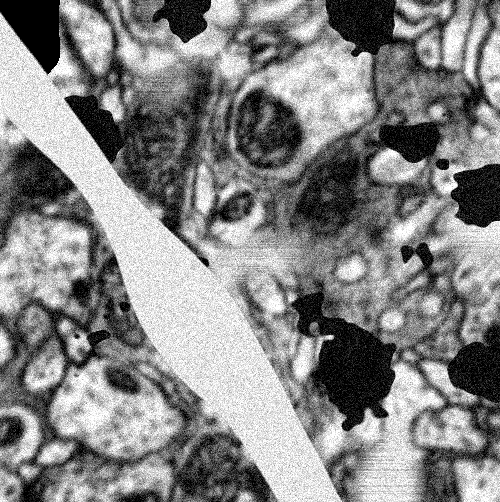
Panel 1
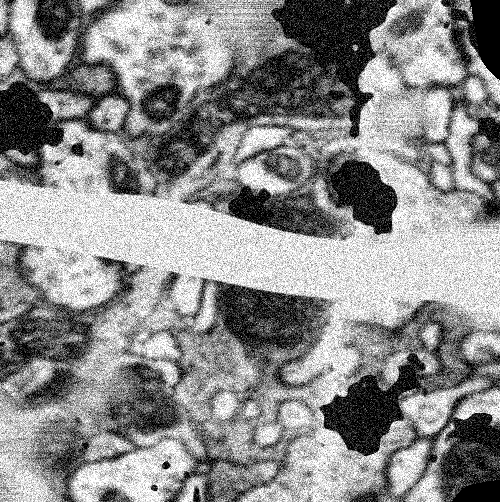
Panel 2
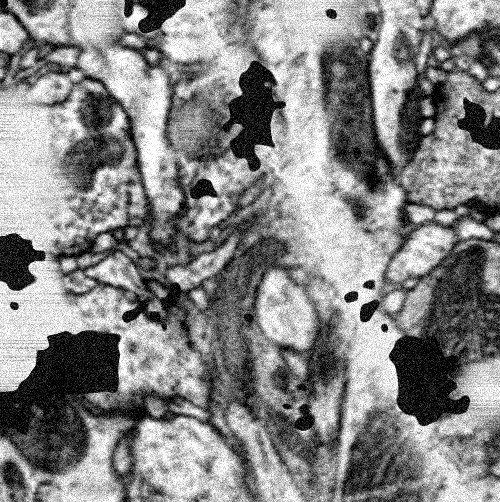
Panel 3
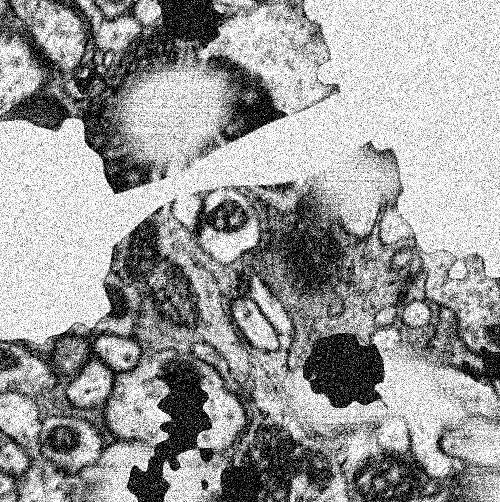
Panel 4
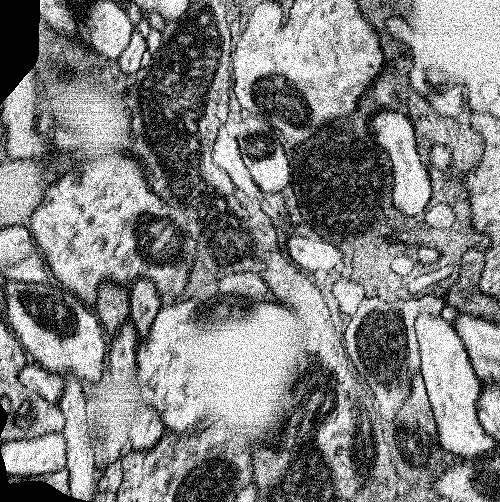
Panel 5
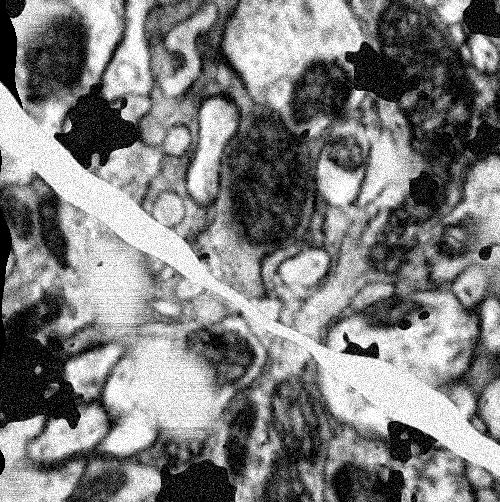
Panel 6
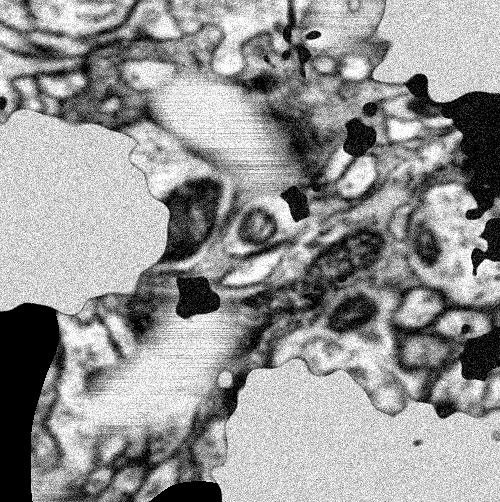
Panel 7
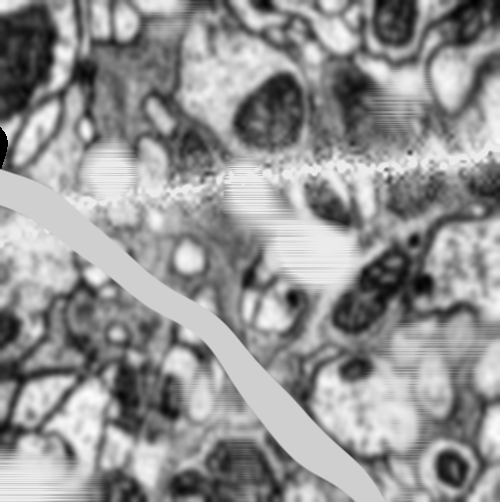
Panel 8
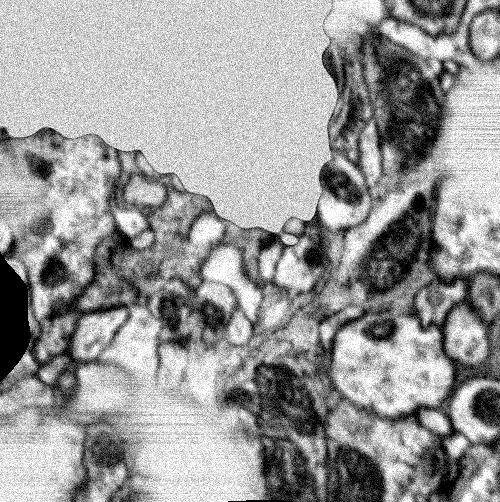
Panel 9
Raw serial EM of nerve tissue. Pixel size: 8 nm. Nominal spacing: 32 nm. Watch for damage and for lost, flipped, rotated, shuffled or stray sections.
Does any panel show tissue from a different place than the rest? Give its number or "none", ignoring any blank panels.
3

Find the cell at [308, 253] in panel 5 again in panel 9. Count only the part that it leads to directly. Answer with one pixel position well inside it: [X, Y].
[304, 260]

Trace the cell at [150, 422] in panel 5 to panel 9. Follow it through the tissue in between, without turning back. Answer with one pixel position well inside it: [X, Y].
[435, 420]

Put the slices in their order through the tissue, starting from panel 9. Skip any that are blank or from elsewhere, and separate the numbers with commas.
9, 8, 1, 4, 7, 2, 6, 5

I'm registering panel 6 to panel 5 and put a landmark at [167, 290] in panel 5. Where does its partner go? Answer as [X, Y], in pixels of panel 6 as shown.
[444, 279]

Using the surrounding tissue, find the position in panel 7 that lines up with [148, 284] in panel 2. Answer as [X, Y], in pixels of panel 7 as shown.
[391, 190]

